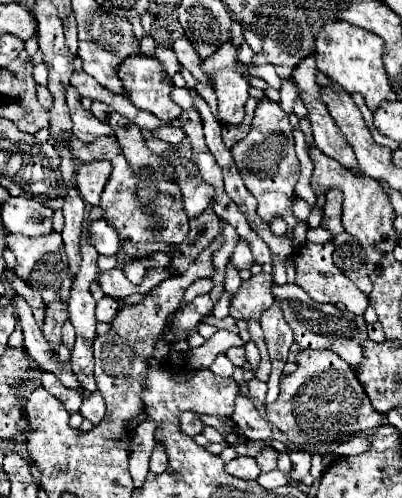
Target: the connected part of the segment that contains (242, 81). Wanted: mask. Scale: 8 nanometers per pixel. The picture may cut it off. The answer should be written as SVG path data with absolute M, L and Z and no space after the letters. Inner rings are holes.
M232 42L222 44L210 58L202 62L202 68L212 76L212 84L218 96L218 114L226 124L240 124L244 120L244 106L248 100L248 80L236 70L238 58Z

